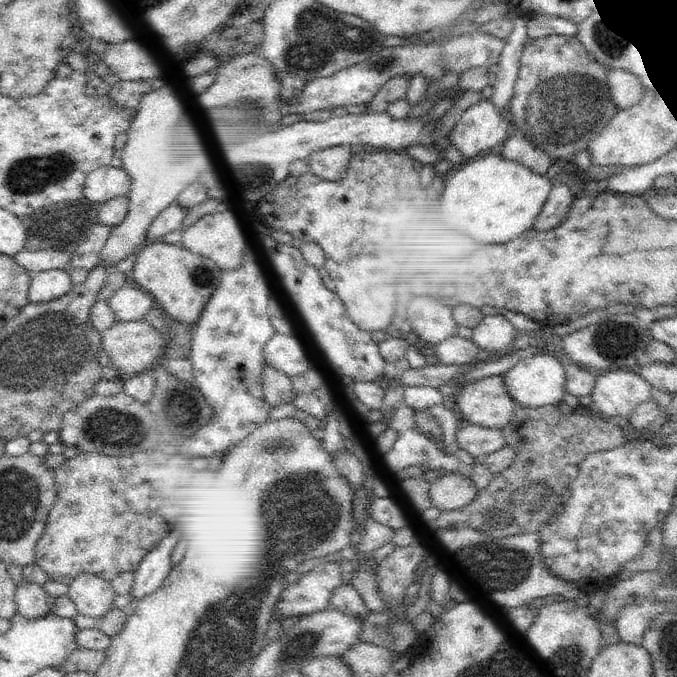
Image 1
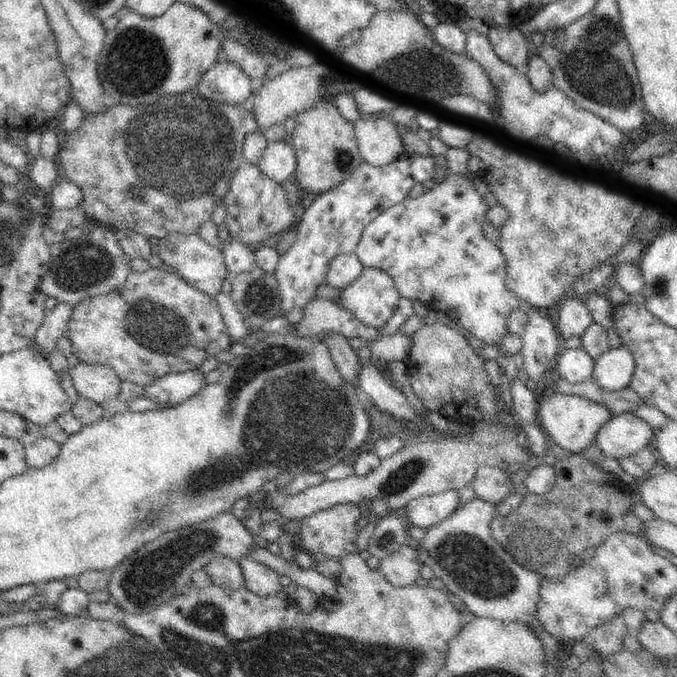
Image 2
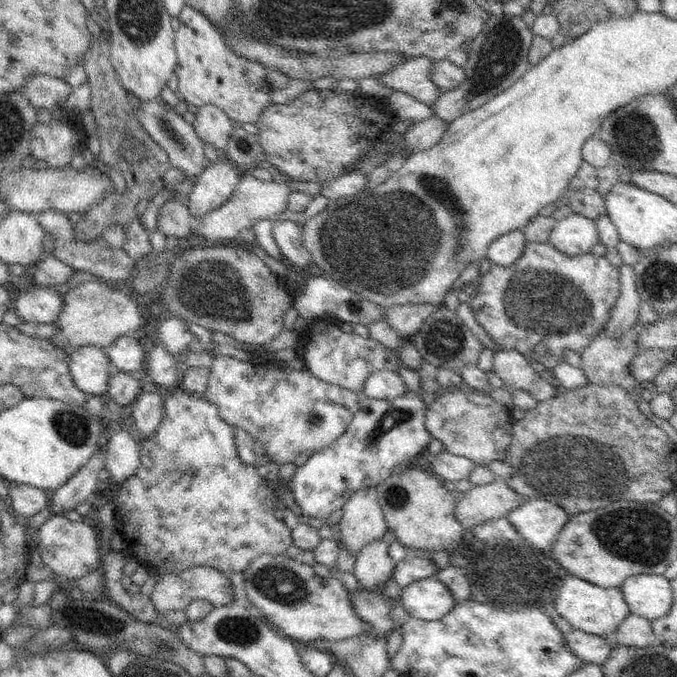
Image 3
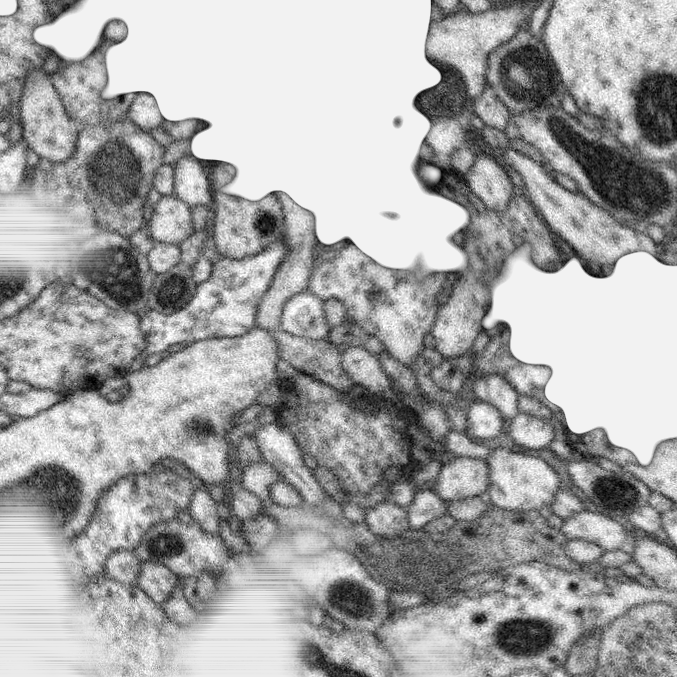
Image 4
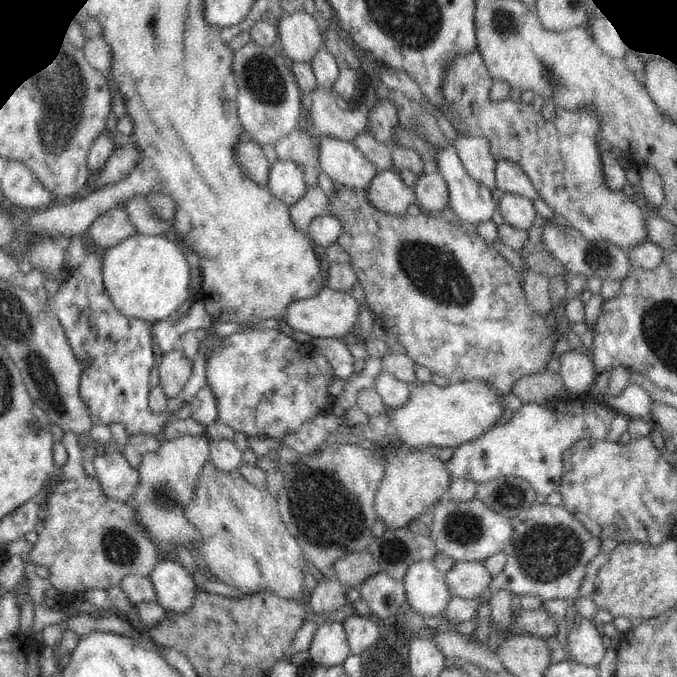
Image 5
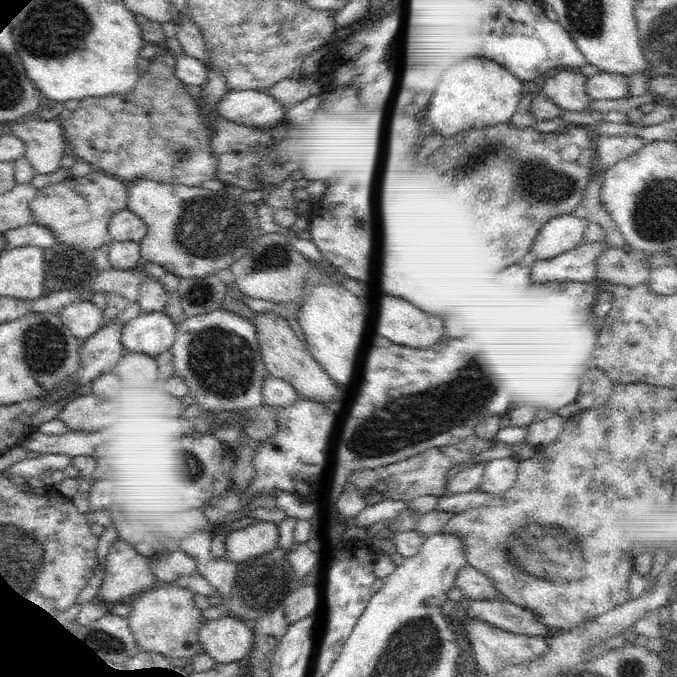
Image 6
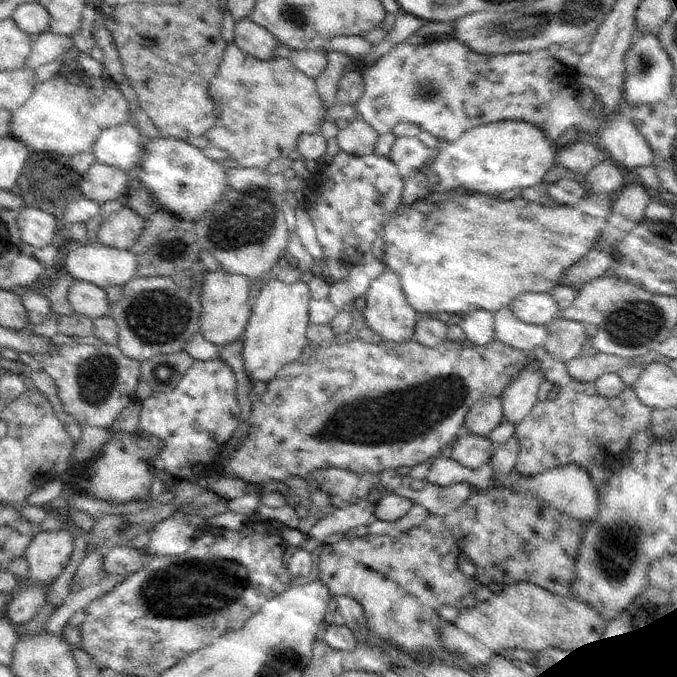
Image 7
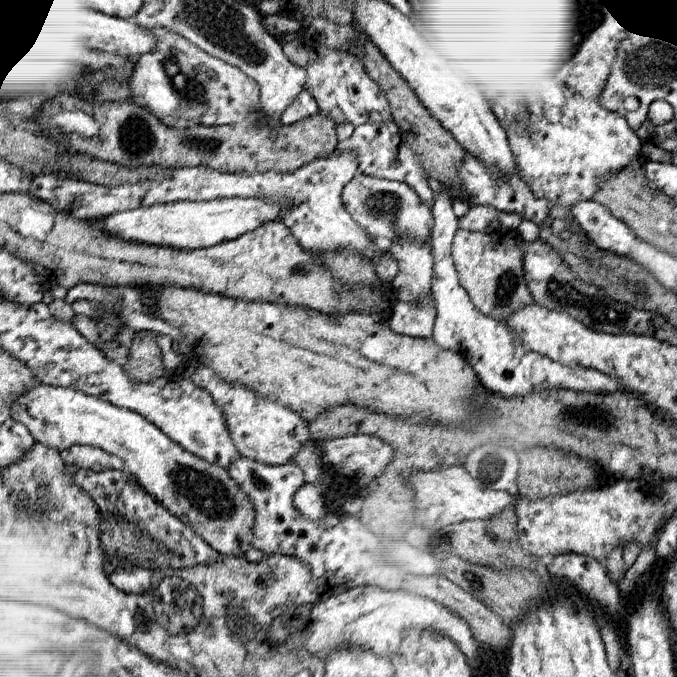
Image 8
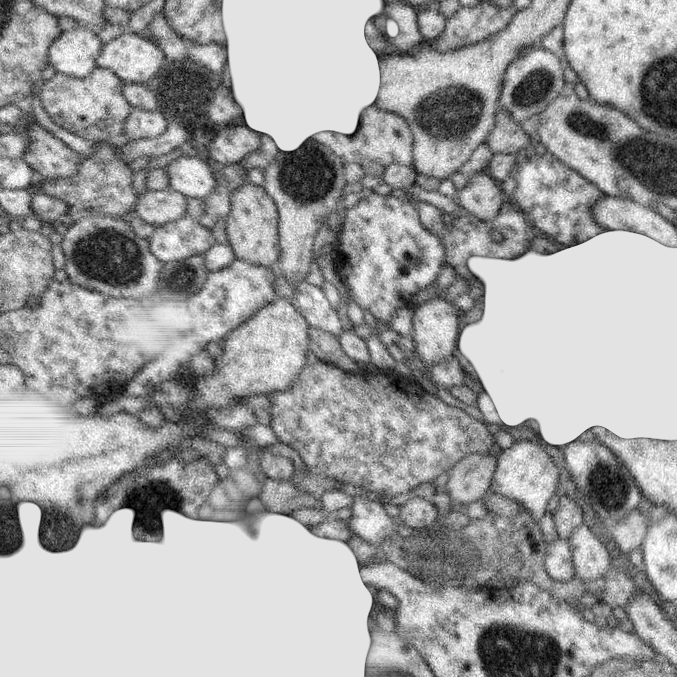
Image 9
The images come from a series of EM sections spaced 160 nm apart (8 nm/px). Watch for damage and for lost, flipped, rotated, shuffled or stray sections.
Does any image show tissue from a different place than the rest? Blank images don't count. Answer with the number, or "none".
8

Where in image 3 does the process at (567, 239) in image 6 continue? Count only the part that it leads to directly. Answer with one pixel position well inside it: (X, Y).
(89, 367)

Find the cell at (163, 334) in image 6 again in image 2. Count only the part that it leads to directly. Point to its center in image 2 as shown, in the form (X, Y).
(279, 161)

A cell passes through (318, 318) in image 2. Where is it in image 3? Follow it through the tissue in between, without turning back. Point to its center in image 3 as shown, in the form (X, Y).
(405, 319)

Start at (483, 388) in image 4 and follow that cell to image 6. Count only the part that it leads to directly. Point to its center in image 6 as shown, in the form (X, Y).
(578, 263)

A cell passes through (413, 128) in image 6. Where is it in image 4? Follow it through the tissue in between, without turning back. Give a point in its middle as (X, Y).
(492, 184)

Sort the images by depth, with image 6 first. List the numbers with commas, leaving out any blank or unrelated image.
6, 7, 5, 9, 4, 1, 2, 3

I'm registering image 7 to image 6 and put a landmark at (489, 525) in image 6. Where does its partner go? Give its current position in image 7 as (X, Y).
(367, 555)

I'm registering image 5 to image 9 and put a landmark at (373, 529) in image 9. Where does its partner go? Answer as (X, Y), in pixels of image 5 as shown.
(476, 195)

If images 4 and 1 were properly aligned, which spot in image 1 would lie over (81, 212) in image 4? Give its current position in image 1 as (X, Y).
(28, 403)

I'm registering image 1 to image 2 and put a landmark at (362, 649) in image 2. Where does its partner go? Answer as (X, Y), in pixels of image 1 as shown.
(493, 665)

